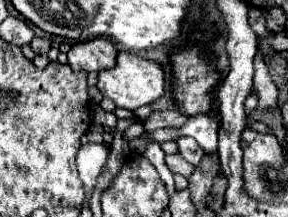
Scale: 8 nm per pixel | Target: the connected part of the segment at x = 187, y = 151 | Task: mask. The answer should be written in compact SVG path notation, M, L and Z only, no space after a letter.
M180 137L178 147L180 147L182 157L184 157L186 161L190 161L194 167L198 167L200 159L204 157L204 151L202 151L202 149L196 145L196 141L192 141L190 137L188 137L188 139L186 139L186 137Z

